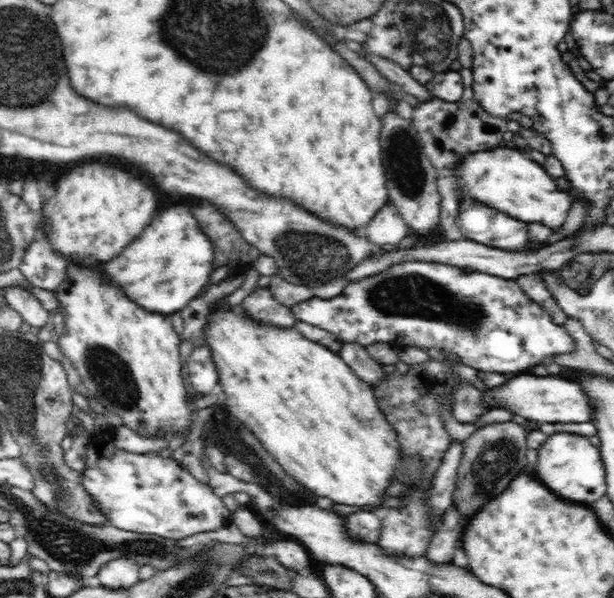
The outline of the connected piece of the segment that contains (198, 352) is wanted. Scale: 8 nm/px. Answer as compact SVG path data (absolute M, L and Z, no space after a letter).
M195 345L186 364L189 371L188 379L191 380L198 397L217 392L219 378L209 347Z

